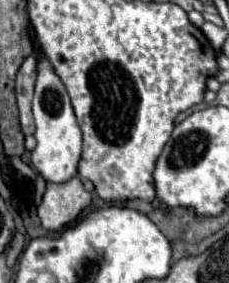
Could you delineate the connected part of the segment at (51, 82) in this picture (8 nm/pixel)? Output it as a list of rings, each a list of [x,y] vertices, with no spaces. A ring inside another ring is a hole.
[[[44,55],[38,57],[38,75],[36,75],[36,93],[32,101],[32,111],[34,111],[34,123],[36,123],[34,137],[38,141],[36,149],[32,151],[32,165],[46,181],[54,181],[54,183],[70,181],[78,173],[76,169],[78,169],[80,149],[82,149],[82,131],[76,121],[64,83],[54,73],[52,63]]]

